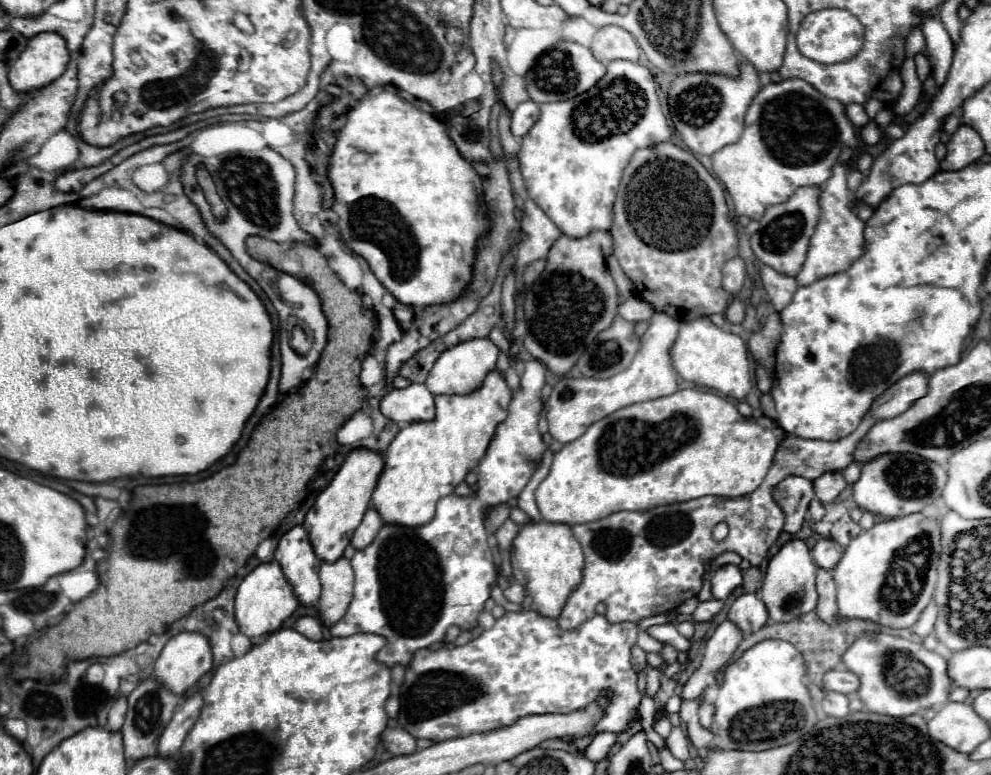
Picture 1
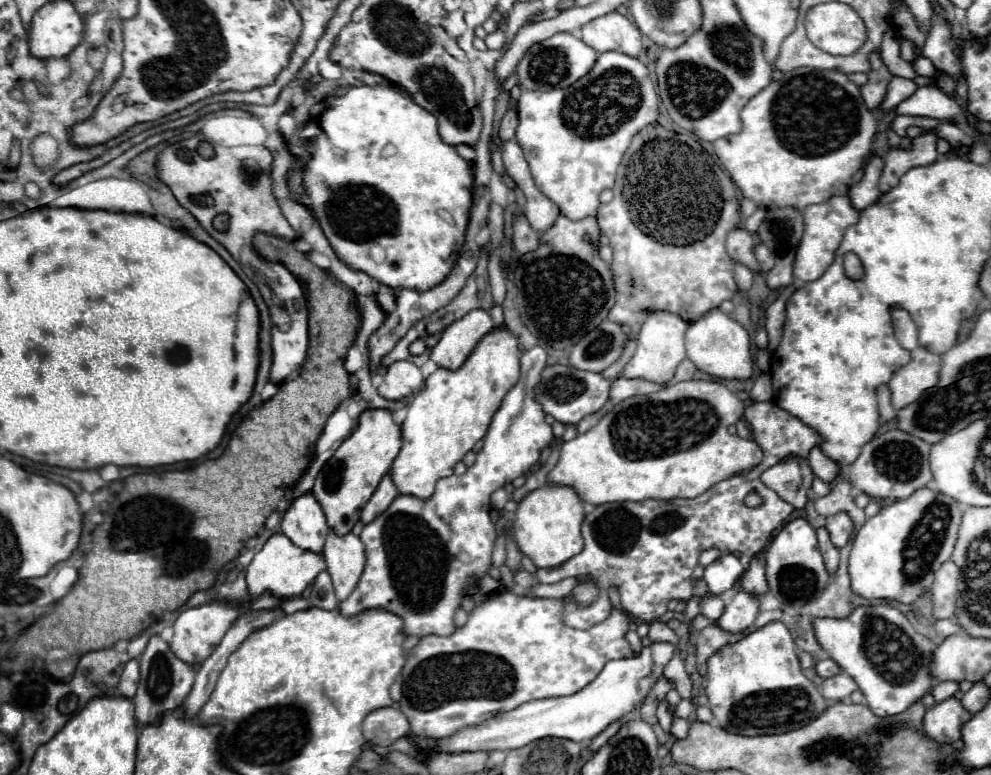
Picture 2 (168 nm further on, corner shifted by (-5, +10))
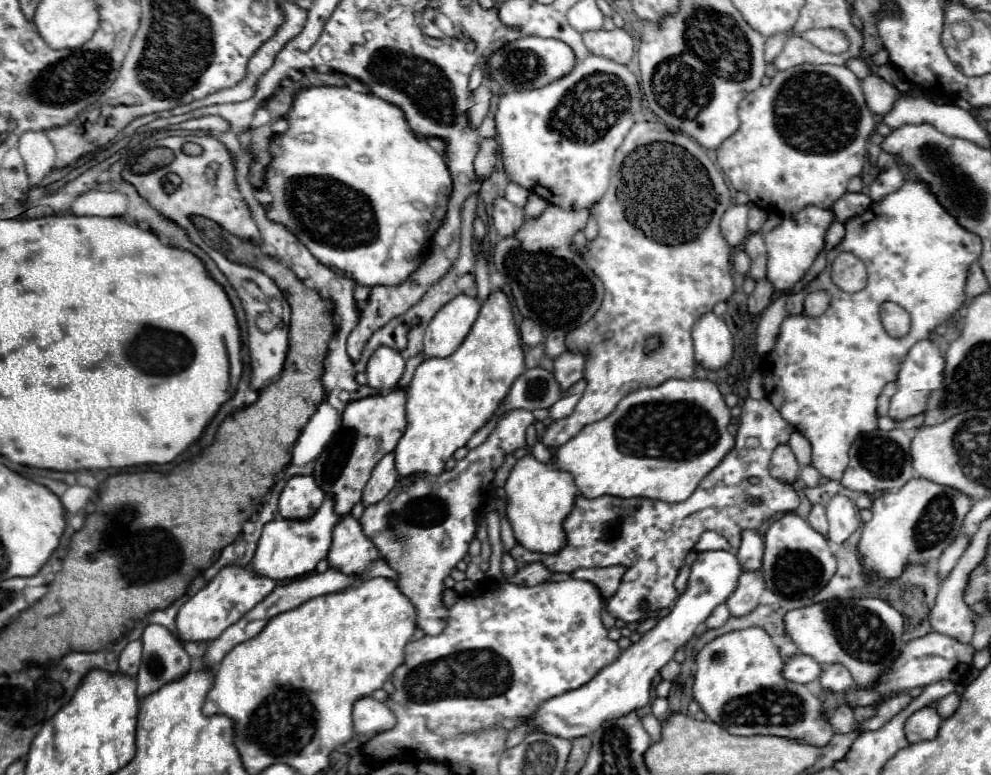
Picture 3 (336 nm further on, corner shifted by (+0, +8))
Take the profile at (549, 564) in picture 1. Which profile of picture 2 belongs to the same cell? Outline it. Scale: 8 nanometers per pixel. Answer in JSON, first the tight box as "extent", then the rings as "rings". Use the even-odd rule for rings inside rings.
{"extent":[514,485,584,569],"rings":[[[546,485],[530,491],[518,505],[514,515],[514,539],[520,551],[532,559],[538,569],[556,569],[584,549],[580,533],[584,521],[584,505],[570,487]]]}

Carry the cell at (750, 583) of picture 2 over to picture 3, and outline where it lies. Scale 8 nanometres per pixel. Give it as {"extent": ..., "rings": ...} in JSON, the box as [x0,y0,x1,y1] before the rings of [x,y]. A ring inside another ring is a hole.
{"extent":[737,529,763,571],"rings":[[[745,529],[741,533],[741,545],[737,549],[737,559],[745,571],[761,569],[763,559],[763,537],[757,531]]]}

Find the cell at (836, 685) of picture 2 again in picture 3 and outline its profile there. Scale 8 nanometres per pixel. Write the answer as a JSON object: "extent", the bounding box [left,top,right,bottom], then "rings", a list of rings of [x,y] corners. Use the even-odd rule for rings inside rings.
{"extent":[819,663,853,693],"rings":[[[835,663],[835,665],[823,667],[823,671],[819,675],[819,683],[823,689],[839,693],[839,691],[847,691],[853,687],[853,677],[847,671],[847,667],[843,667],[841,663]]]}

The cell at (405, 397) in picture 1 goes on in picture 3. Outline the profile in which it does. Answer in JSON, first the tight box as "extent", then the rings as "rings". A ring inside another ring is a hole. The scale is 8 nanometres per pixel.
{"extent":[367,347,405,391],"rings":[[[377,347],[367,363],[367,379],[369,387],[377,391],[389,391],[399,385],[399,379],[405,369],[405,359],[399,355],[399,351],[391,347]]]}

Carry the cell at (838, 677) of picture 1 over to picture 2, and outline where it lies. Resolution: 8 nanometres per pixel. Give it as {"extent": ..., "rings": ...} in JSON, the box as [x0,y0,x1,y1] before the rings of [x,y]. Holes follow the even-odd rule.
{"extent":[816,659,842,679],"rings":[[[824,659],[824,661],[820,661],[820,663],[816,665],[816,673],[818,673],[822,679],[828,679],[828,677],[834,677],[834,675],[842,673],[842,669],[840,669],[840,665],[836,665],[836,661]]]}

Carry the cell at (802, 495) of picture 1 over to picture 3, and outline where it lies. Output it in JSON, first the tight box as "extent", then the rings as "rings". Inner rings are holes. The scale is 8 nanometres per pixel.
{"extent":[771,445,799,483],"rings":[[[779,445],[775,451],[773,451],[773,457],[771,457],[771,475],[775,475],[777,479],[783,479],[787,483],[793,483],[799,475],[799,463],[795,459],[795,455],[791,453],[789,445]]]}

